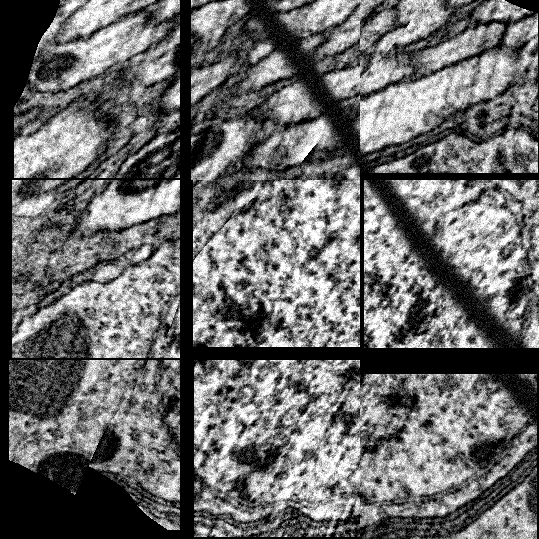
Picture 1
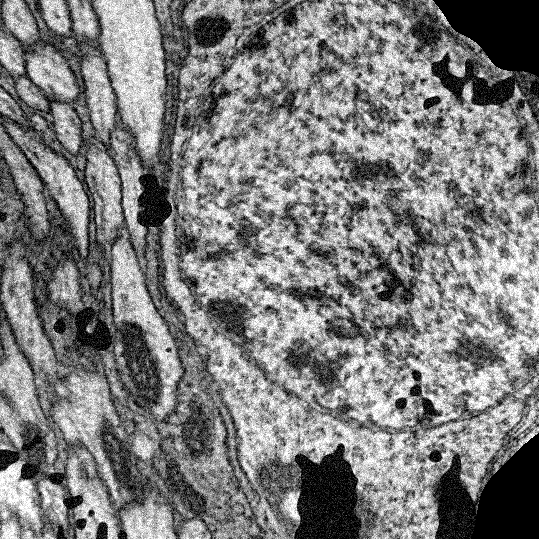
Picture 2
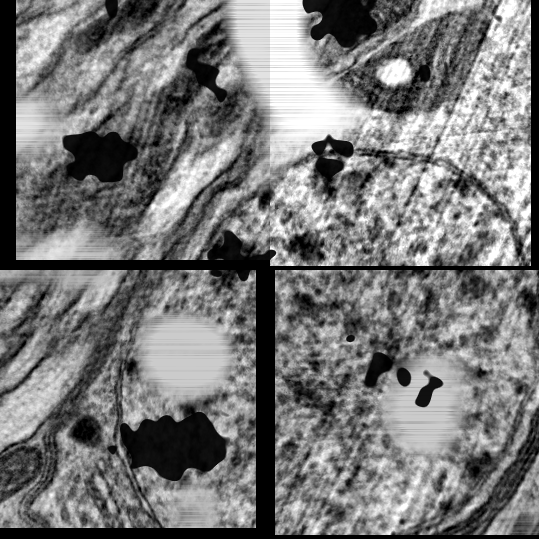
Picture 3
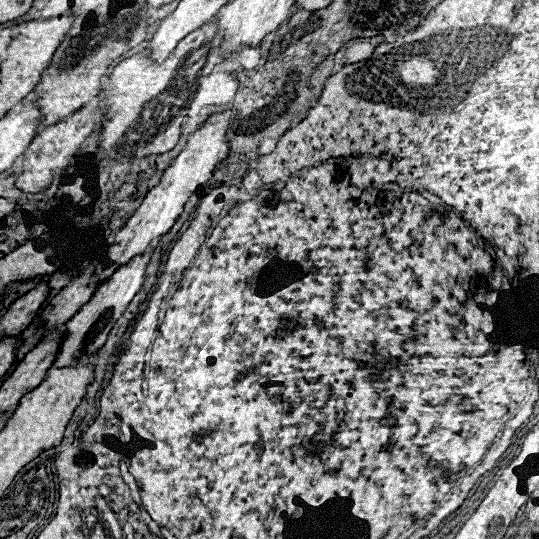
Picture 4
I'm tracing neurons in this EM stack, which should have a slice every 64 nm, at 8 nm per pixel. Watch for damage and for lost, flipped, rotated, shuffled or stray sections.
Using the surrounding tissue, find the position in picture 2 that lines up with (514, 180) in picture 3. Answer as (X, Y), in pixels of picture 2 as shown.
(463, 442)

